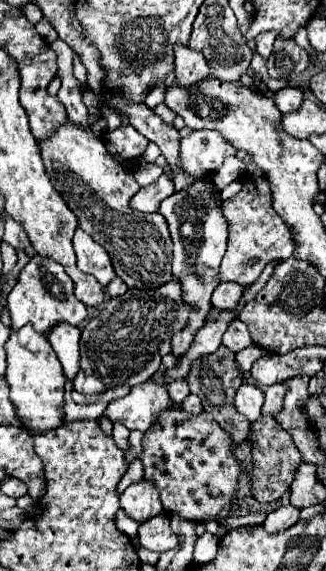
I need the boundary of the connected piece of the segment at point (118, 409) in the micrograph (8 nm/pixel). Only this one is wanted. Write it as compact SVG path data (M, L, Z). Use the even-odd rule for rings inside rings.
M148 380L144 384L136 384L128 396L110 402L106 414L112 422L118 420L128 430L146 432L168 408L180 408L180 404L168 396L168 388L164 384Z

